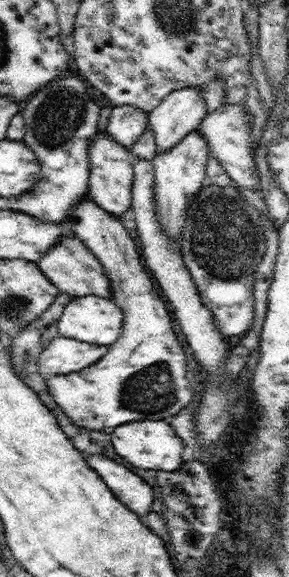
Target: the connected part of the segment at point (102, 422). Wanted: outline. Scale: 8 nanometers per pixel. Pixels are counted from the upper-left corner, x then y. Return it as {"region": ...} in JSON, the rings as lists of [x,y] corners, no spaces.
{"region":[[[90,196],[84,197],[74,205],[72,213],[64,223],[68,225],[71,232],[76,234],[76,238],[84,242],[104,267],[112,286],[112,298],[124,314],[124,323],[122,323],[122,332],[118,341],[110,345],[110,350],[96,364],[78,372],[46,378],[52,399],[73,420],[74,424],[88,430],[104,430],[106,426],[114,429],[136,420],[146,418],[168,420],[176,416],[194,398],[194,390],[186,377],[186,353],[182,350],[178,336],[174,334],[172,316],[158,294],[156,281],[145,266],[139,245],[130,238],[119,216],[114,216],[100,208]]]}

